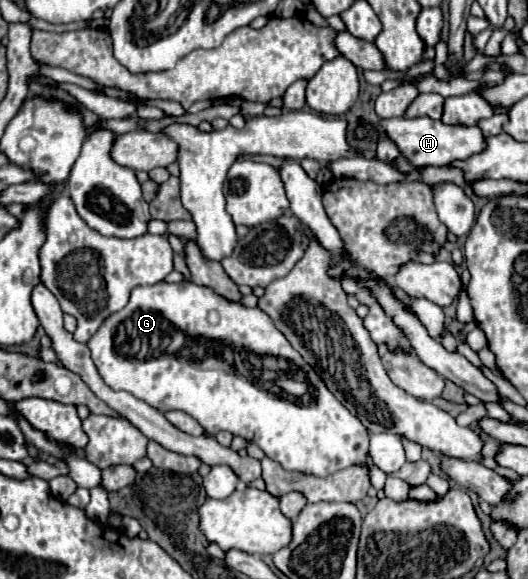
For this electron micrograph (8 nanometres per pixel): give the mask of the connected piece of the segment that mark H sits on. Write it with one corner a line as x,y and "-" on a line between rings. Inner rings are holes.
429,117
417,119
381,119
379,131
387,133
391,141
397,143
401,153
407,153
415,165
449,165
453,161
465,161
471,155
483,153
487,149
487,141
479,127
465,127
465,125
443,125
441,121
431,121

